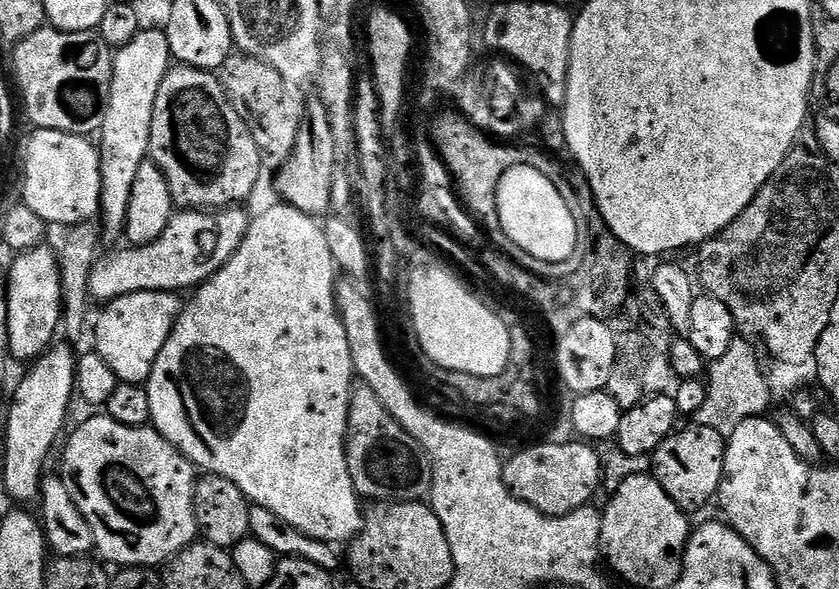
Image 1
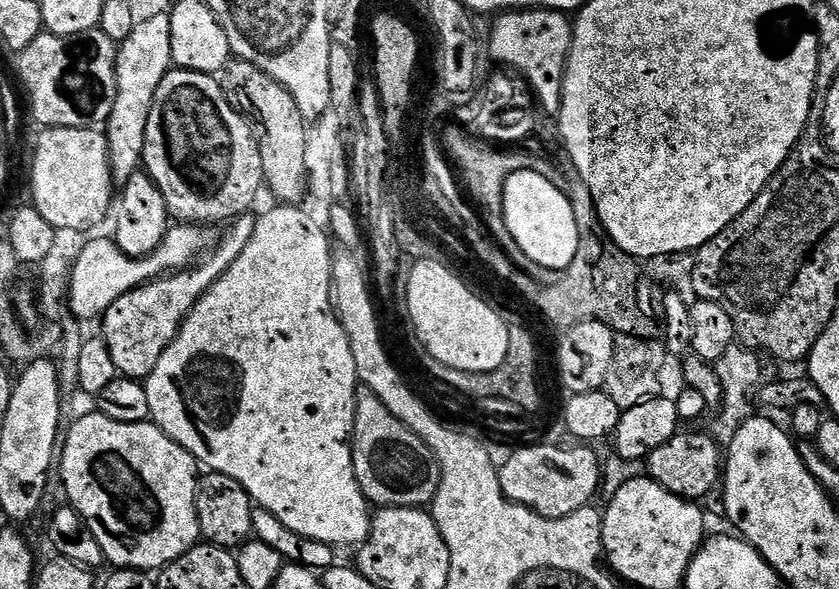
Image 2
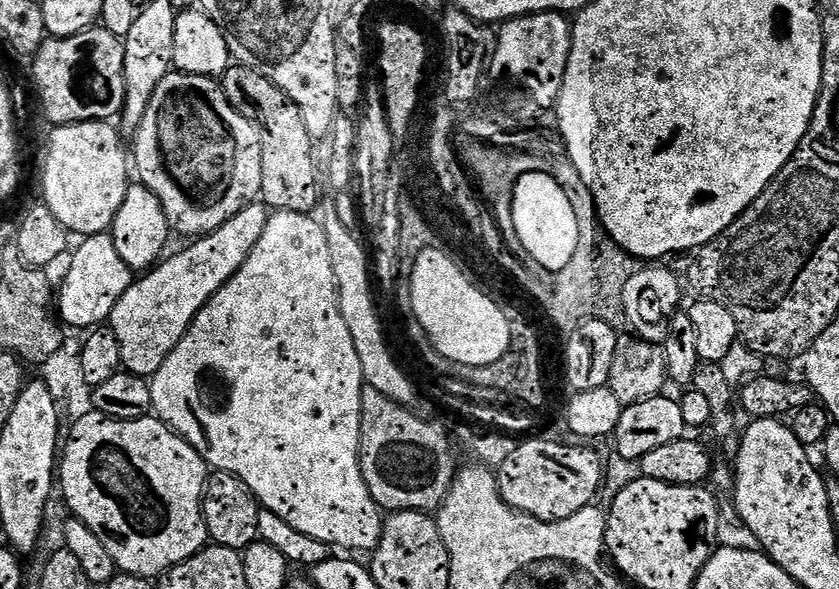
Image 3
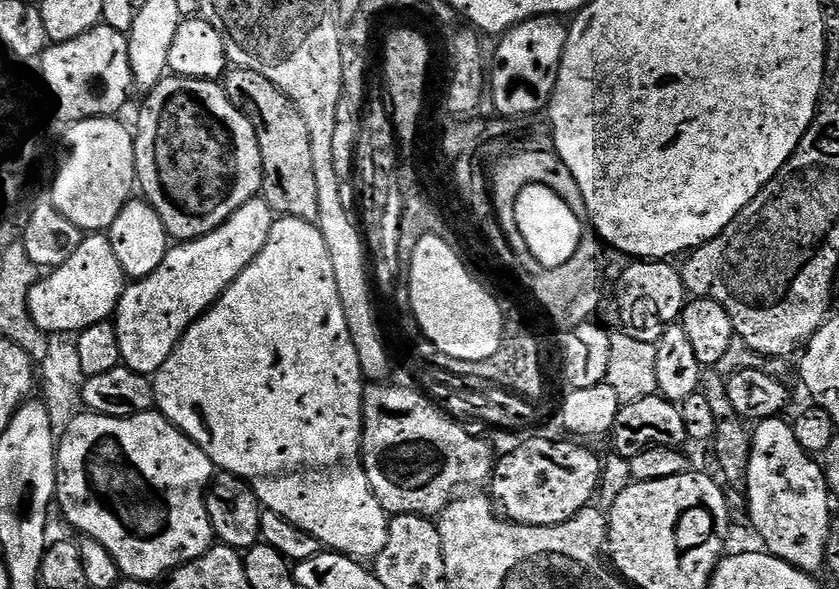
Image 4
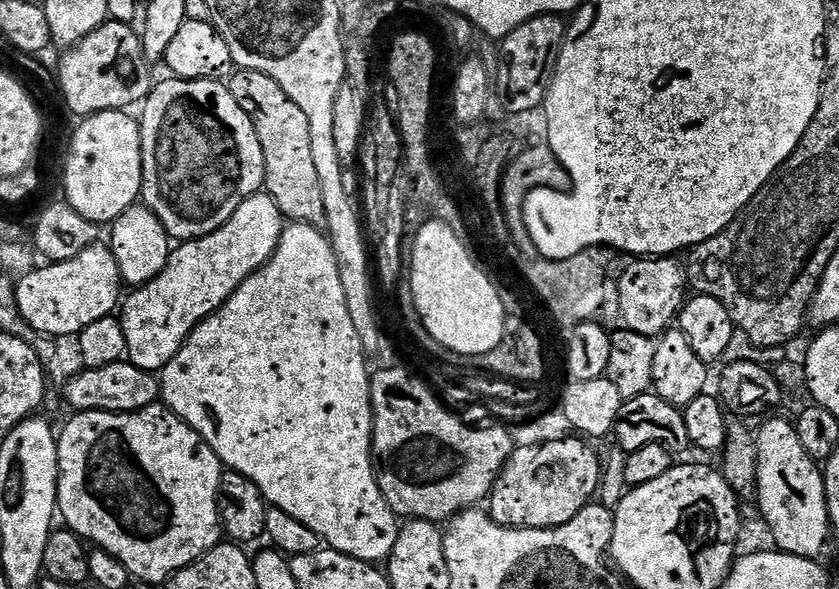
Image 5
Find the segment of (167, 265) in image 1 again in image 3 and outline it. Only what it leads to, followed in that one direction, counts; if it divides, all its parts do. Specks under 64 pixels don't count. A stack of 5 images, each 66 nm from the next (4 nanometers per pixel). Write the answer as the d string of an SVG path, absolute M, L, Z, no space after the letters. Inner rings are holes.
M111 235L85 236L80 245L71 253L72 265L64 276L64 281L58 284L58 316L65 325L72 328L92 330L103 325L109 319L122 294L132 284L134 270L122 262L118 250L114 250Z

